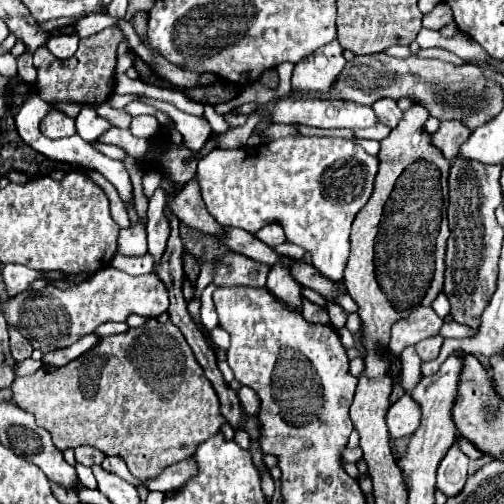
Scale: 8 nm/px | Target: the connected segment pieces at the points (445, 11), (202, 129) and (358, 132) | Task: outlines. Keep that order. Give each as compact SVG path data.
M439 3L431 13L427 13L423 17L423 27L427 27L427 29L441 29L441 27L449 25L451 19L453 19L451 7L447 3Z
M141 97L141 99L143 99L143 103L149 103L153 107L159 107L161 111L169 113L169 117L175 121L175 129L183 135L183 145L189 151L193 151L193 153L201 151L212 132L210 124L205 118L187 115L171 103L163 103L163 101L157 101L157 99L147 99L147 97Z
M377 123L373 127L367 127L367 129L355 129L353 131L353 135L357 139L373 139L373 141L383 141L389 133L391 133L391 129L387 125L381 125L381 123Z

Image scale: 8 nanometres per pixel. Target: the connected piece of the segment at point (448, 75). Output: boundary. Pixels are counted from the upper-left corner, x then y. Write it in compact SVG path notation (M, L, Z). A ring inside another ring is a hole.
M373 53L355 57L345 65L335 83L329 99L345 99L361 105L373 105L379 99L411 99L413 103L423 105L429 111L429 117L439 121L459 121L467 125L471 131L477 125L485 125L491 117L499 115L503 109L503 89L483 77L483 71L477 65L453 65L441 59L423 59L423 57L407 57L397 59L385 53Z

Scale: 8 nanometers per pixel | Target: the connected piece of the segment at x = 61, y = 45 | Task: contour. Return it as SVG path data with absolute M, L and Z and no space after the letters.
M55 35L47 43L47 49L57 57L57 59L69 59L77 51L79 37L77 35Z

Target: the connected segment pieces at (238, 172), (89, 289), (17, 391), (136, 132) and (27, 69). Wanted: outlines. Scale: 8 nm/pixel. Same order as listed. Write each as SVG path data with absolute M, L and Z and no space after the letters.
M285 137L255 149L225 149L211 151L199 159L197 183L207 211L223 227L239 227L255 233L269 223L279 223L289 243L295 243L311 253L311 265L329 281L343 281L343 269L349 257L349 233L357 211L373 193L377 175L377 157L349 139L339 137Z
M105 267L89 281L69 289L59 289L55 283L49 283L41 291L23 291L15 297L9 297L1 305L1 313L5 315L9 327L19 329L19 333L31 341L33 349L49 353L71 347L83 335L93 333L101 323L127 321L129 315L159 317L167 311L167 307L167 287L155 273L133 277L115 267Z
M149 319L145 327L129 329L123 335L103 337L95 349L65 367L41 367L33 375L15 377L11 391L13 401L33 413L37 425L51 433L57 449L65 451L67 447L91 445L109 457L121 457L129 471L141 481L157 477L165 467L189 459L197 445L219 433L225 423L219 411L219 397L193 357L183 333L179 327L171 323L161 325L157 319Z
M151 115L135 117L135 119L131 121L131 127L129 127L129 131L131 131L133 137L145 137L145 139L151 139L151 137L157 133L157 129L159 129L159 123L157 123L157 119L151 117Z
M25 51L17 58L18 75L27 83L34 84L37 79L37 70L33 64L33 55Z

